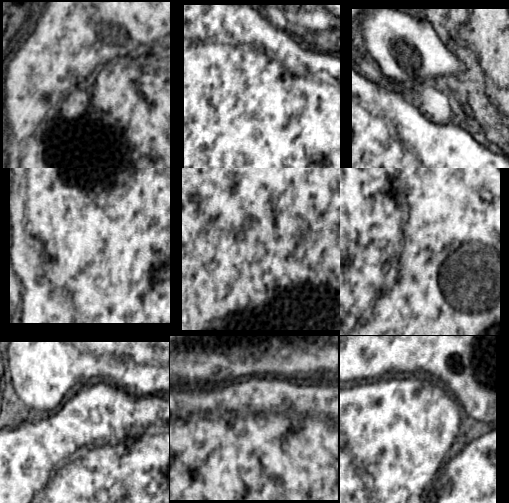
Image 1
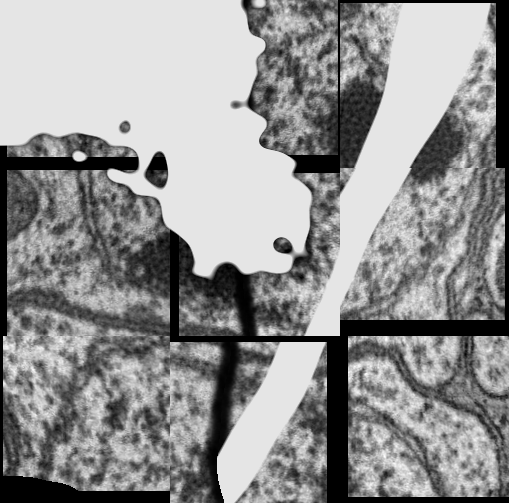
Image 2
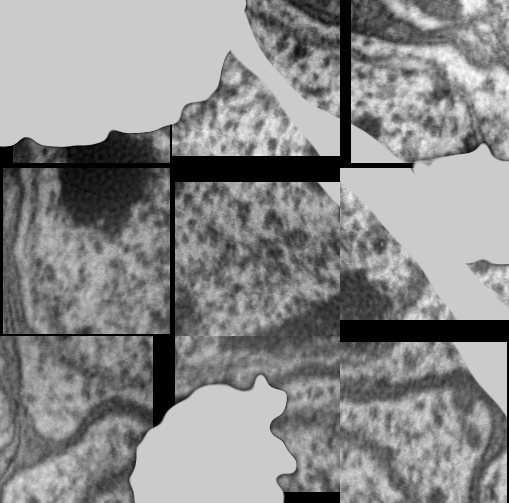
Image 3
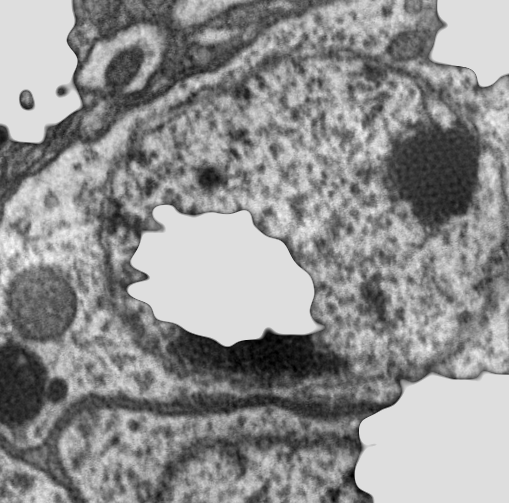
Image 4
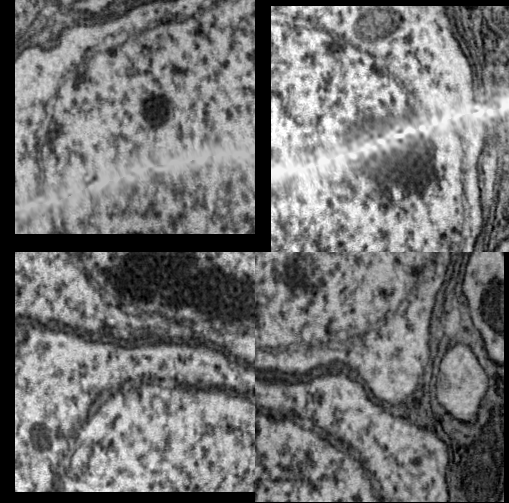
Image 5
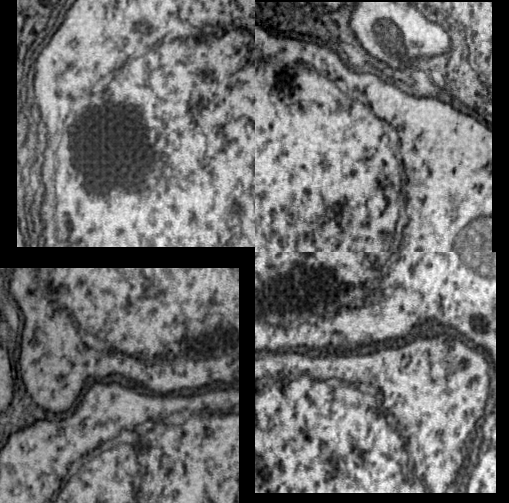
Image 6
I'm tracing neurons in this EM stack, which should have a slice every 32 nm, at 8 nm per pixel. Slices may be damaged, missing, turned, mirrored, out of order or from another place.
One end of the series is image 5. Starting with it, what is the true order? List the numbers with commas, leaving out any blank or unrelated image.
5, 3, 4, 1, 2, 6

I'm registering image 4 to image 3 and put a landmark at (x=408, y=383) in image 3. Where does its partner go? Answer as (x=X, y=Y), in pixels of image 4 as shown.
(x=147, y=404)

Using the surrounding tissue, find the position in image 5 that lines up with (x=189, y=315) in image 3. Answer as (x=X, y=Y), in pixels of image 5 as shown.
(x=292, y=268)

